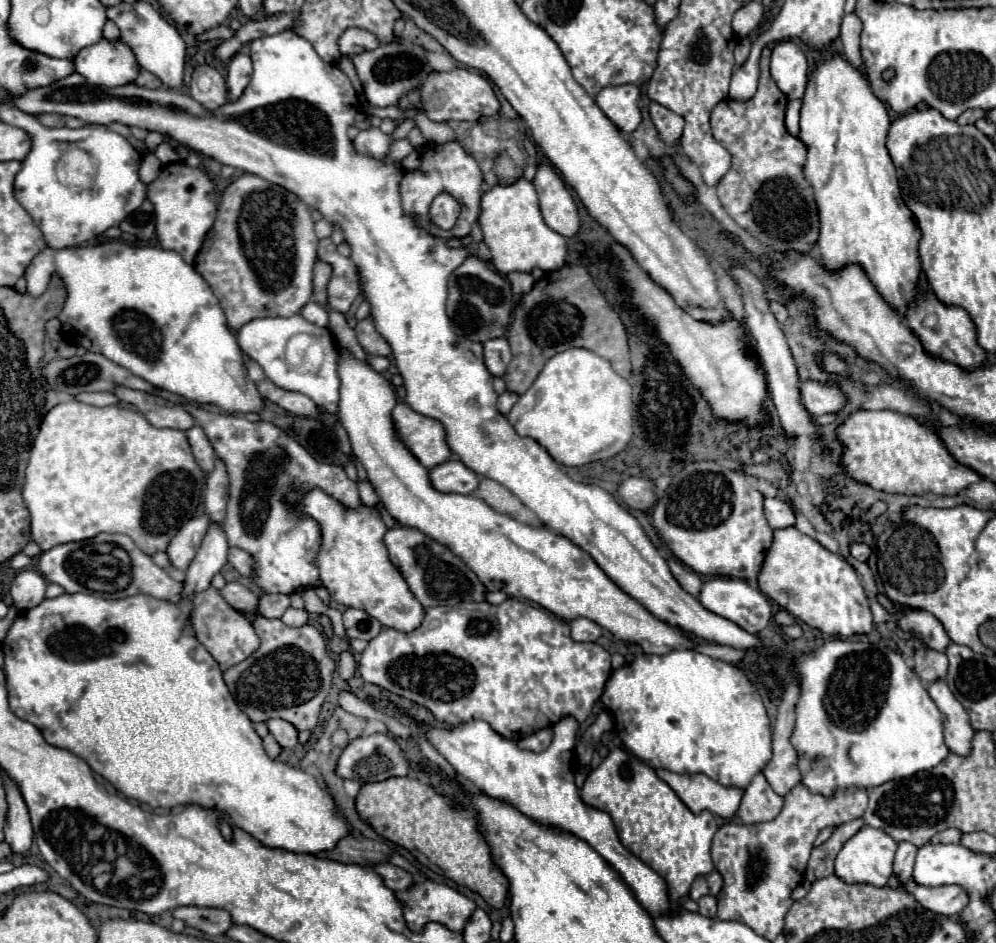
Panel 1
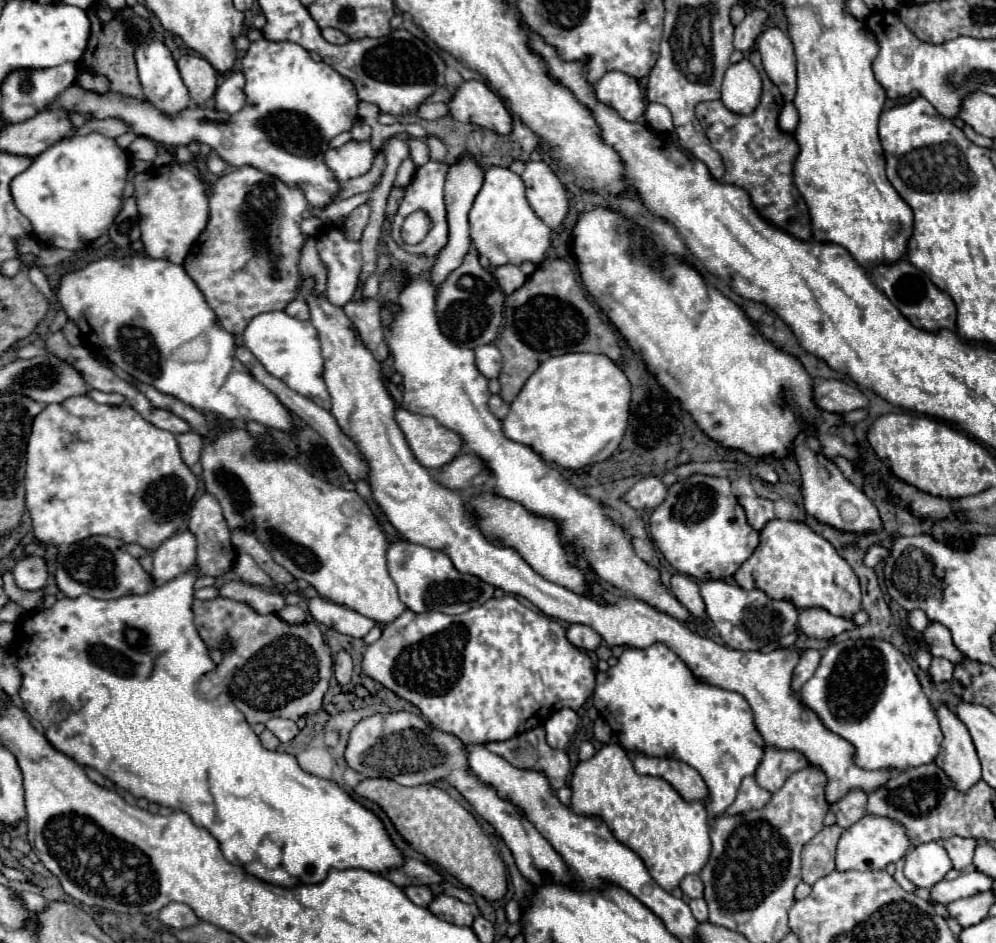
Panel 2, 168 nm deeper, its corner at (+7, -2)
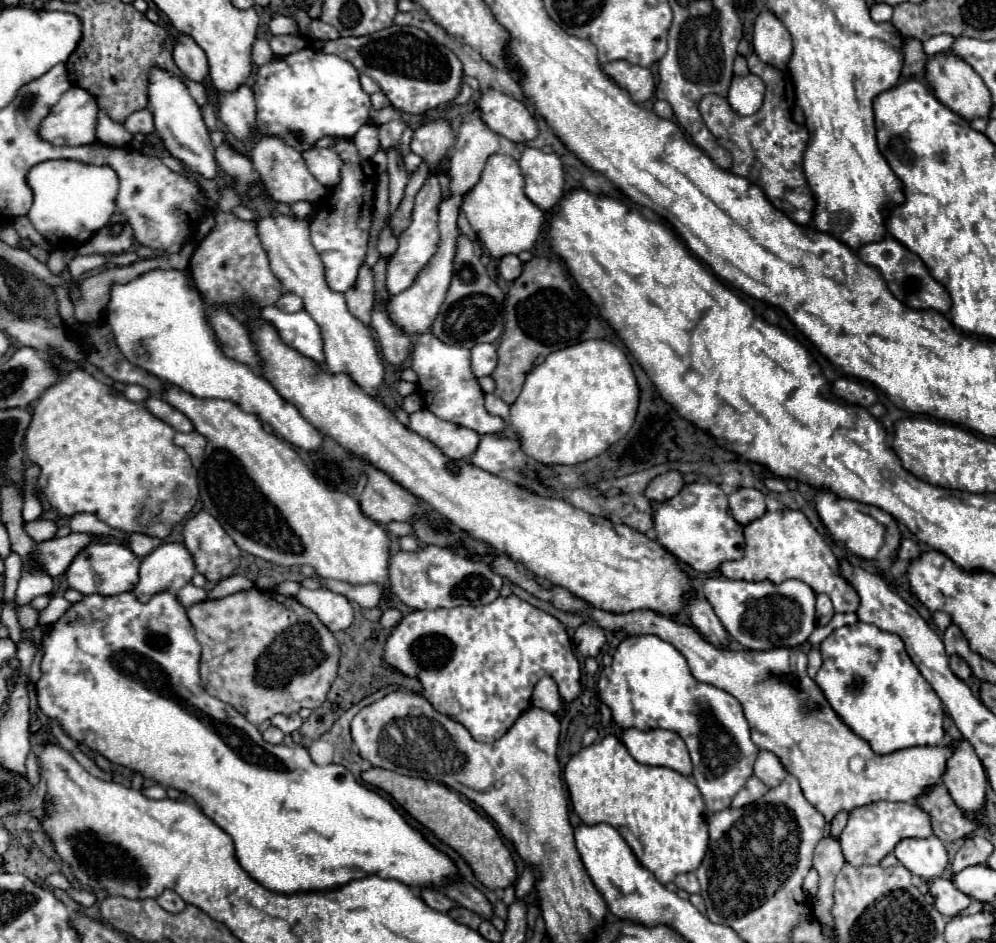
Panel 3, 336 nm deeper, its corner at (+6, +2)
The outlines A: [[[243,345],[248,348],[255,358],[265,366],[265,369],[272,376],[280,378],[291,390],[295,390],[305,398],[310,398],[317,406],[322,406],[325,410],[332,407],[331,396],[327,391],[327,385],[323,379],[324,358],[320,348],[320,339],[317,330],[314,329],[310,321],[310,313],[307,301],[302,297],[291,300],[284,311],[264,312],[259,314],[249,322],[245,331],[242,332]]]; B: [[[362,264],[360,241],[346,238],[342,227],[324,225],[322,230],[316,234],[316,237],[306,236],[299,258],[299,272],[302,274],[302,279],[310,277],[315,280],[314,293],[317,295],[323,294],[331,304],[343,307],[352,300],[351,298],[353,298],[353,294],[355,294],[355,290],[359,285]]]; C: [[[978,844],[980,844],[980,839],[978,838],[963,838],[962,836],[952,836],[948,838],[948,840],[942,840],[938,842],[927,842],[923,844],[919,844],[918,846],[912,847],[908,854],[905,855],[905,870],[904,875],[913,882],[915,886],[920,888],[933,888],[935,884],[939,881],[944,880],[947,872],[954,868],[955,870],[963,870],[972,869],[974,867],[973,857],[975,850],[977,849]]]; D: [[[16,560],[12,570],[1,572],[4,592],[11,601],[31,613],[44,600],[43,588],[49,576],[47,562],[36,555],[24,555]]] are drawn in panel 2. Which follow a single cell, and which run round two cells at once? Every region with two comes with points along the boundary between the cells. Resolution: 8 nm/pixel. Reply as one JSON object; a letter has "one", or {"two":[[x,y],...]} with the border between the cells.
{"A":{"two":[[283,312],[296,317],[309,321]]},"B":{"two":[[315,237],[315,248],[318,257],[326,269],[324,294]]},"C":{"two":[[940,841],[950,858],[952,867]]},"D":{"two":[[12,570],[13,579],[24,589],[42,589]]}}

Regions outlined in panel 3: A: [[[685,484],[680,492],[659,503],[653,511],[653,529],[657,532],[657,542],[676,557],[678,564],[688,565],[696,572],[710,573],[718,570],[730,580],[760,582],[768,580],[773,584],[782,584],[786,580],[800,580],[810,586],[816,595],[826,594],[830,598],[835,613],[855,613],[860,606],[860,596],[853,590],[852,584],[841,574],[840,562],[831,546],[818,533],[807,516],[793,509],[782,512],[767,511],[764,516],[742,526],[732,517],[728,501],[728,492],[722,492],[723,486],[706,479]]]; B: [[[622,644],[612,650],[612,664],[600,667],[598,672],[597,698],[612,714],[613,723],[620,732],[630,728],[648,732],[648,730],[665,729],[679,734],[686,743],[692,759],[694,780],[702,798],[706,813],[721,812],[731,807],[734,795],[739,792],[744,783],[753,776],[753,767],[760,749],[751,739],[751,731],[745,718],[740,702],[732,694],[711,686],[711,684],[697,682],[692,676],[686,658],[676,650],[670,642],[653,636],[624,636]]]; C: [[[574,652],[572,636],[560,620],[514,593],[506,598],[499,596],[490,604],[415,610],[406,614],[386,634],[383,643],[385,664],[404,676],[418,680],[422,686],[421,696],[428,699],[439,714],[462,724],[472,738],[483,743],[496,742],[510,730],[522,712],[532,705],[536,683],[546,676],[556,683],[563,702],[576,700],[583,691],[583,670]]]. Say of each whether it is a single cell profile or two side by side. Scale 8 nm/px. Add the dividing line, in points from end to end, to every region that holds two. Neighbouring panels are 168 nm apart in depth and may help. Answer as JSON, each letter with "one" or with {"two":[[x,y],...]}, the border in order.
{"A":{"two":[[744,526],[743,555],[738,559],[725,561],[719,569]]},"B":"one","C":"one"}

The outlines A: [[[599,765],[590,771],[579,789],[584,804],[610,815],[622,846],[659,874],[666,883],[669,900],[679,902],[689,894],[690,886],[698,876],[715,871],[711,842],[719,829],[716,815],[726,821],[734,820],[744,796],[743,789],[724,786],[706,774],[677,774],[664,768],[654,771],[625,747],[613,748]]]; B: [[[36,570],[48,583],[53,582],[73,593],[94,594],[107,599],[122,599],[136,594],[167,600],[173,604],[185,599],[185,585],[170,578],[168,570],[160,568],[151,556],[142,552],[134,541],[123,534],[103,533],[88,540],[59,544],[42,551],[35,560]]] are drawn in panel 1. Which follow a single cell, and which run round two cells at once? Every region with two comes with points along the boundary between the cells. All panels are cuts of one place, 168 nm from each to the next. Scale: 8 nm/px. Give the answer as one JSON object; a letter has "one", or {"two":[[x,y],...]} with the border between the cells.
{"A":{"two":[[656,771],[655,773],[694,813],[697,814],[700,811],[708,810],[715,815]]},"B":"one"}

